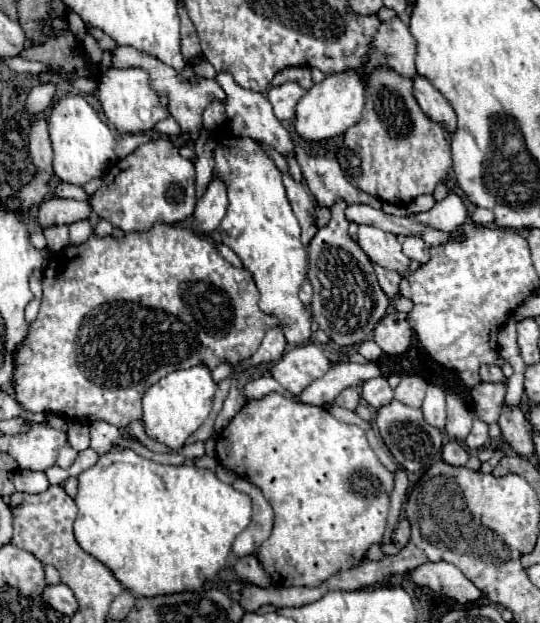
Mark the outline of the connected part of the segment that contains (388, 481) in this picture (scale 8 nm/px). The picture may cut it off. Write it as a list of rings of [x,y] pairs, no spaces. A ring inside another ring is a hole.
[[[279,392],[251,400],[219,432],[215,450],[215,458],[227,470],[255,484],[275,512],[273,532],[257,552],[257,560],[273,586],[319,586],[335,572],[361,564],[369,546],[381,542],[387,526],[393,474],[379,462],[359,426],[335,420],[323,406],[295,402]]]

